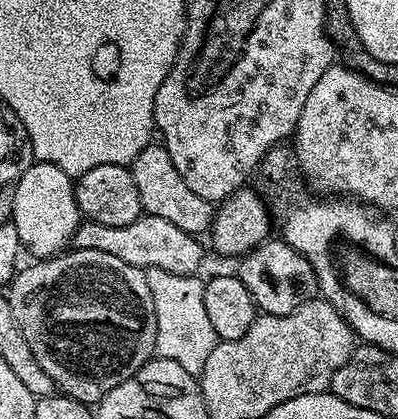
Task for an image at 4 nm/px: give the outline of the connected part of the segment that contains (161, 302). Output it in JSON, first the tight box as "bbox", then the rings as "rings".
{"bbox":[146,269,217,375],"rings":[[[160,269],[146,270],[149,283],[149,295],[153,295],[153,311],[157,315],[157,339],[155,340],[155,353],[165,359],[173,359],[173,363],[181,363],[185,371],[196,375],[202,373],[209,354],[217,343],[213,327],[209,324],[209,314],[205,312],[205,295],[203,294],[204,282],[198,281],[198,276],[177,275],[173,271]]]}

